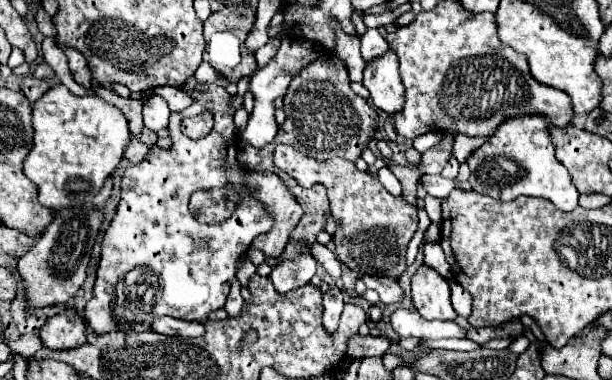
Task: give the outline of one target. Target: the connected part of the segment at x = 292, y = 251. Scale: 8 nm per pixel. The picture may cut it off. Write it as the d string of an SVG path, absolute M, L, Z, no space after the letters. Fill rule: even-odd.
M285 173L279 175L287 189L293 193L293 197L299 201L299 205L303 207L303 217L299 221L299 225L293 229L291 233L291 241L285 247L283 255L279 259L287 259L287 257L297 257L299 253L309 253L309 247L303 245L303 241L313 243L317 233L323 231L325 227L325 211L329 209L329 199L327 199L327 191L321 185L315 185L311 189L303 189L299 187L291 177L287 177Z

